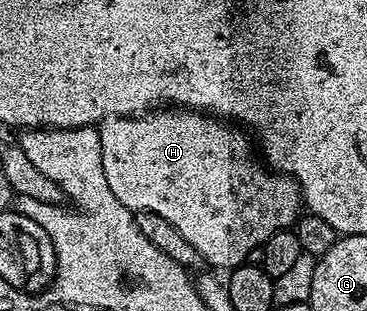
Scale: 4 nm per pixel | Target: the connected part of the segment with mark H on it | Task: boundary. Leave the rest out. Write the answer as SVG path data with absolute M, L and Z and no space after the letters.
M159 107L137 117L108 117L97 126L97 131L100 135L100 151L104 159L104 176L108 178L108 187L112 187L112 195L116 195L116 199L120 199L120 203L124 203L124 207L133 209L135 213L153 211L154 214L168 219L168 223L172 223L172 227L176 227L176 231L180 231L180 235L184 235L184 239L188 239L188 243L192 243L192 247L196 247L196 251L200 251L203 262L207 266L215 265L215 267L210 266L215 270L229 271L245 265L246 256L248 251L252 251L252 247L262 247L268 238L279 233L281 229L291 228L303 212L302 190L298 188L297 181L285 173L271 171L259 158L258 162L254 158L255 146L252 144L251 138L237 124L203 115L193 109Z

